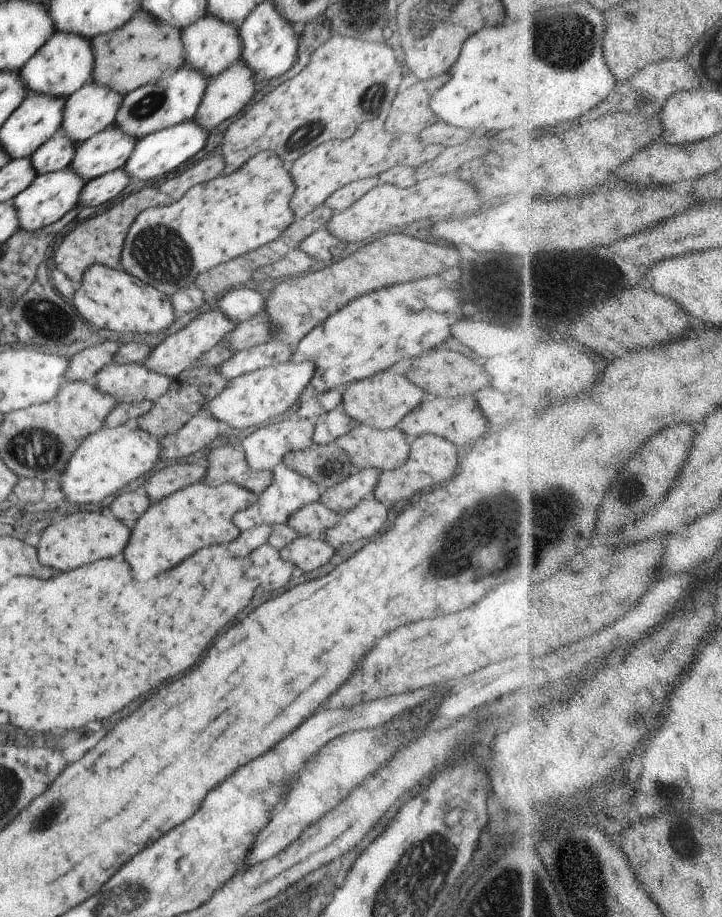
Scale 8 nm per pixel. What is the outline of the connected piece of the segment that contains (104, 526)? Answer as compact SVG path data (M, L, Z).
M100 510L97 512L76 512L66 518L60 517L58 522L52 522L40 535L37 549L38 560L42 566L56 568L60 572L74 570L82 564L90 564L98 558L110 558L124 550L130 538L129 527L124 526L117 518L107 518Z

